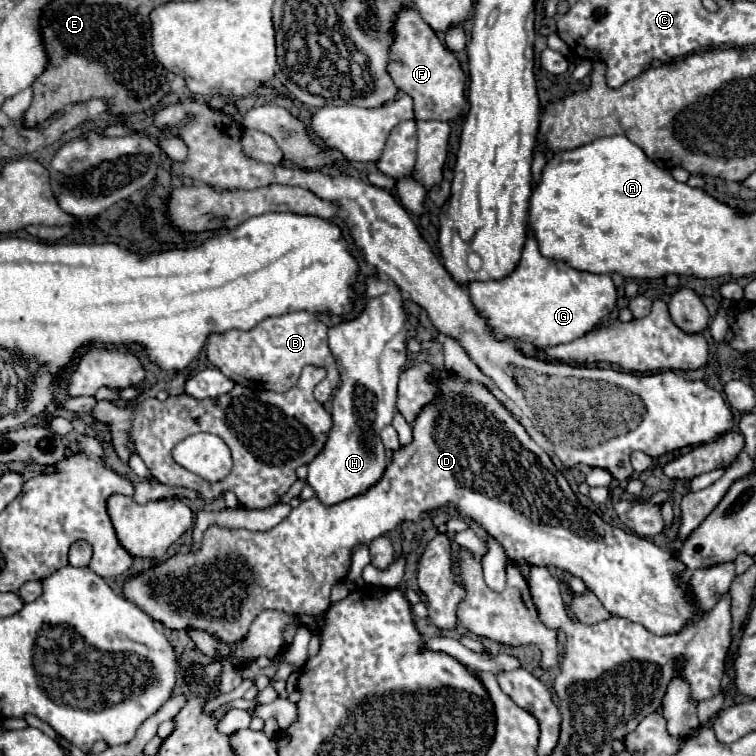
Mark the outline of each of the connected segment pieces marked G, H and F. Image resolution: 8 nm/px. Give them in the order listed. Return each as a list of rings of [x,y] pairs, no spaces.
[[[527,232],[521,260],[509,276],[505,276],[501,280],[469,282],[467,288],[469,288],[469,296],[471,296],[475,310],[487,320],[487,326],[491,328],[493,336],[523,340],[523,342],[533,344],[537,348],[567,344],[567,342],[573,342],[573,340],[585,336],[593,326],[597,326],[601,322],[601,318],[607,316],[607,312],[615,306],[615,300],[617,300],[617,290],[615,290],[615,284],[609,274],[581,272],[561,260],[545,258],[539,252],[537,240],[531,232]]]
[[[375,274],[365,280],[365,308],[359,316],[353,320],[343,320],[335,326],[329,326],[329,348],[337,360],[337,368],[341,372],[341,386],[333,396],[331,404],[331,416],[333,416],[333,428],[329,432],[329,440],[325,444],[325,450],[307,466],[309,470],[309,486],[315,490],[315,496],[321,504],[339,504],[343,500],[349,500],[351,496],[359,496],[359,492],[367,492],[371,484],[377,484],[383,478],[383,472],[387,470],[389,458],[381,444],[379,432],[391,424],[395,414],[395,398],[397,398],[397,380],[407,360],[407,332],[409,332],[409,318],[403,310],[403,298],[401,290],[387,278]]]
[[[401,10],[395,22],[395,42],[391,46],[389,74],[397,88],[407,92],[413,100],[415,120],[443,120],[449,122],[465,108],[465,72],[455,54],[439,42],[429,24],[425,24],[415,10]]]

